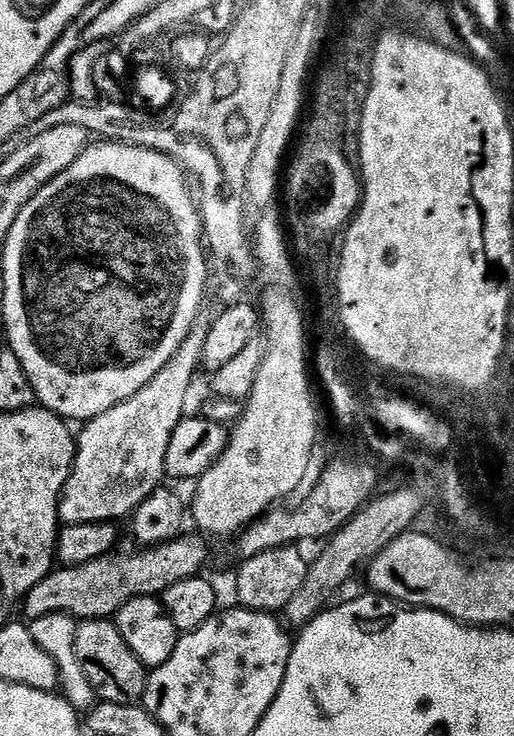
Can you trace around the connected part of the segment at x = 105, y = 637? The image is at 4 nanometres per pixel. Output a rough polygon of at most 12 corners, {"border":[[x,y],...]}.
{"border":[[111,619],[78,623],[78,662],[103,702],[140,704],[148,672]]}

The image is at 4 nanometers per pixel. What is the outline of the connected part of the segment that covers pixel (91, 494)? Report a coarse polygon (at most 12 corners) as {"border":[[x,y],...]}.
{"border":[[207,327],[87,421],[60,519],[131,517],[165,479]]}

